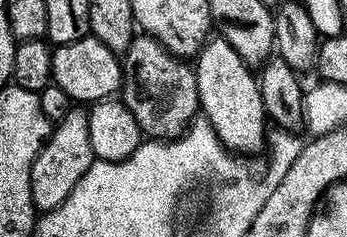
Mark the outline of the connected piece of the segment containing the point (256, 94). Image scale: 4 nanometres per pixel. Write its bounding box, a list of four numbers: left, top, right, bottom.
[195,35,267,155]

